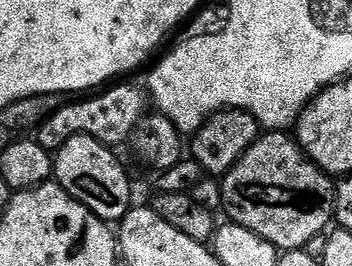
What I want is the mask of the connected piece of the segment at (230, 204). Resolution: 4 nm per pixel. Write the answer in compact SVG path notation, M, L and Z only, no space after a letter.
M264 131L255 145L222 177L221 184L226 219L267 239L278 250L306 249L309 238L313 238L313 234L327 232L332 223L335 180L306 156L299 147L298 140L286 131Z

